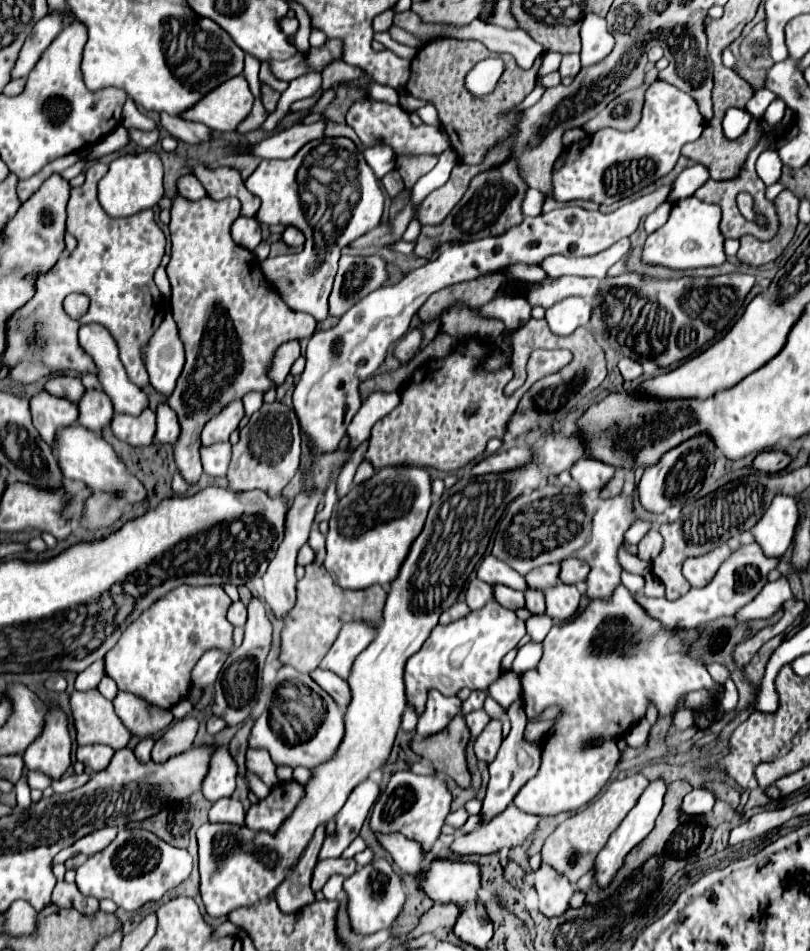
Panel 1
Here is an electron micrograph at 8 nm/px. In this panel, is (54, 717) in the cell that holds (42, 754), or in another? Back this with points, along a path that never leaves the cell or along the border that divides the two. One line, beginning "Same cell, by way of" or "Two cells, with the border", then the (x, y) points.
Same cell, by way of (51, 738)

